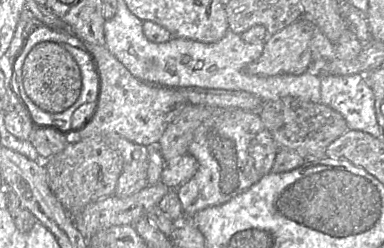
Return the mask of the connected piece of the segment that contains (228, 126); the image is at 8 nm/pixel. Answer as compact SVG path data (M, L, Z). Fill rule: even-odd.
M229 110L227 118L219 125L201 125L195 132L188 148L188 154L195 157L199 167L195 175L177 188L184 214L193 217L199 211L221 205L249 189L271 172L279 151L271 133L266 129L258 112Z

